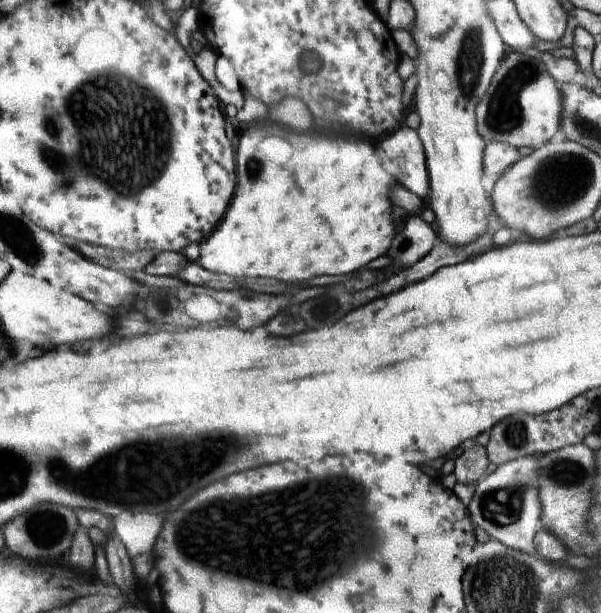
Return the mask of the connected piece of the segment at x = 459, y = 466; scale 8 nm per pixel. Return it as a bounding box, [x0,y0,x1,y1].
[453,443,490,485]

